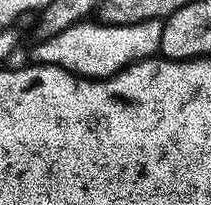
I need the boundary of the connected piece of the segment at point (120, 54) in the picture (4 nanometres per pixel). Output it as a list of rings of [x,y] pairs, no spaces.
[[[152,19],[138,24],[103,25],[98,21],[83,21],[64,29],[59,35],[43,38],[31,49],[31,60],[53,67],[62,67],[84,79],[107,79],[110,75],[140,59],[157,56],[160,51],[163,20]]]

